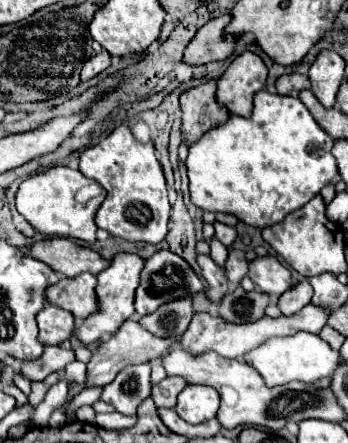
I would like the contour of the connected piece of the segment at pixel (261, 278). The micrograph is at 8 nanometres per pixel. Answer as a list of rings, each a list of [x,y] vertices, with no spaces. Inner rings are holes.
[[[272,255],[266,257],[256,257],[250,263],[250,271],[248,277],[254,281],[254,285],[268,293],[270,297],[280,297],[284,291],[288,291],[292,287],[292,277],[290,271]]]

